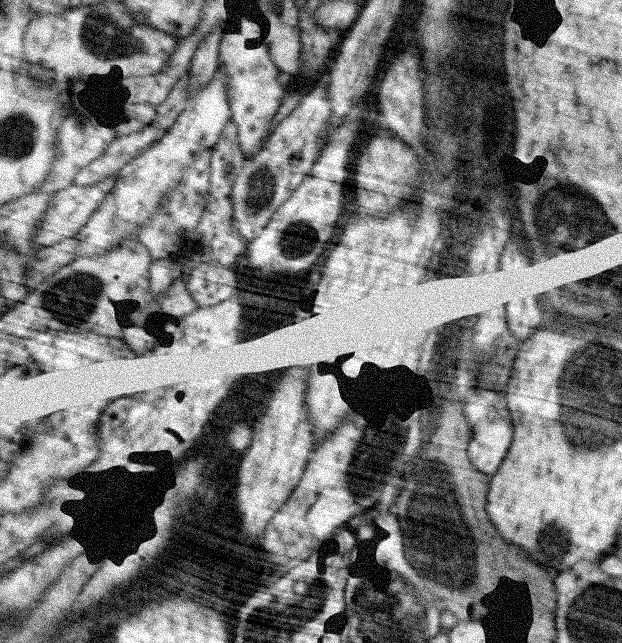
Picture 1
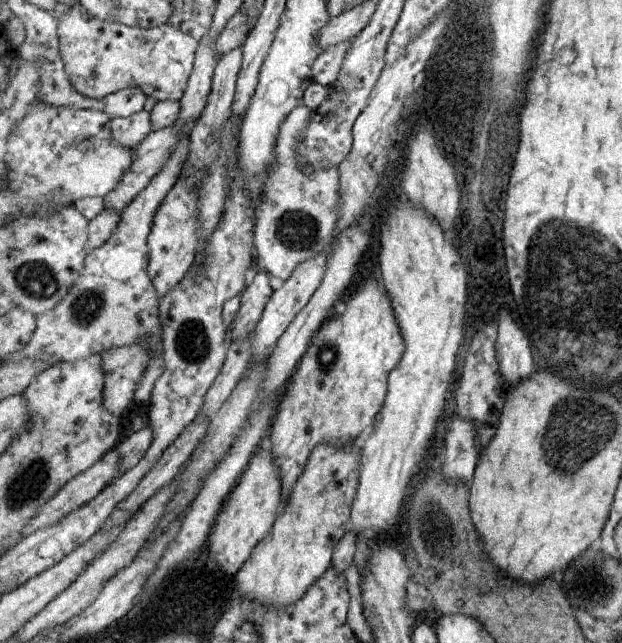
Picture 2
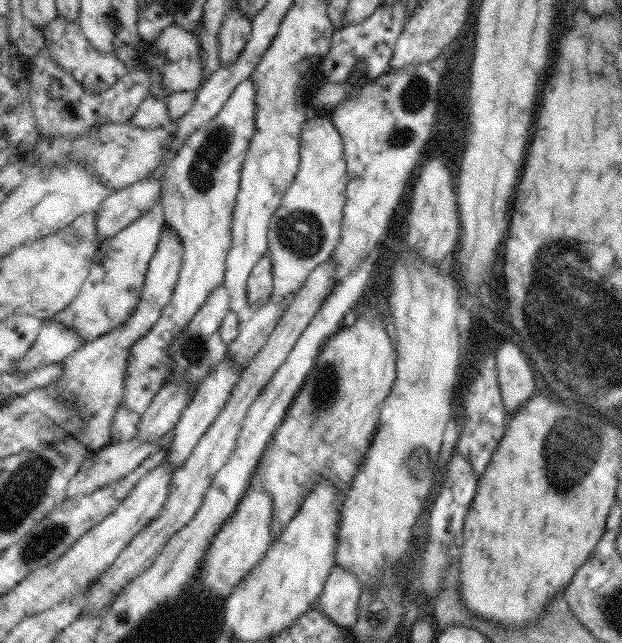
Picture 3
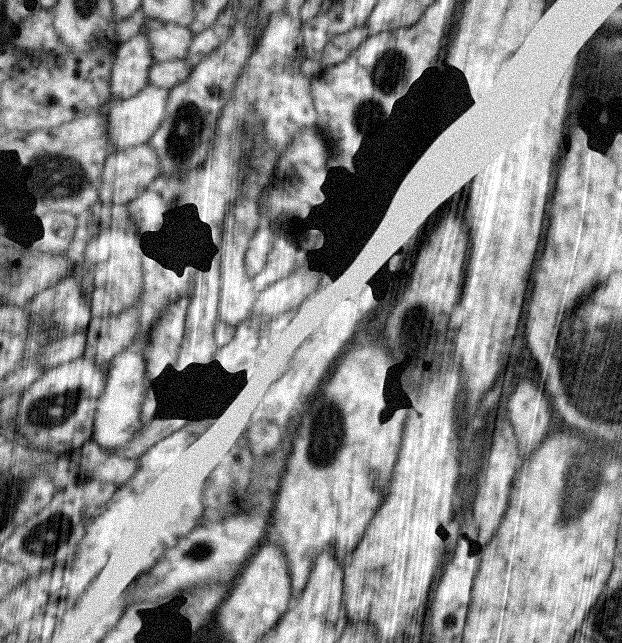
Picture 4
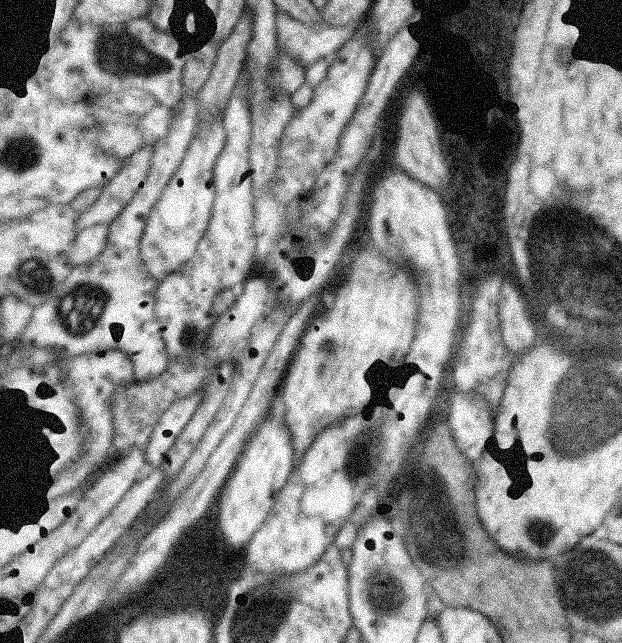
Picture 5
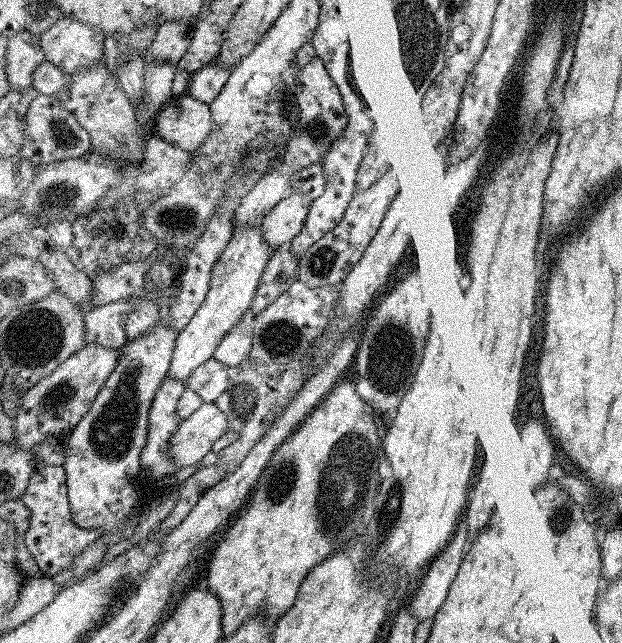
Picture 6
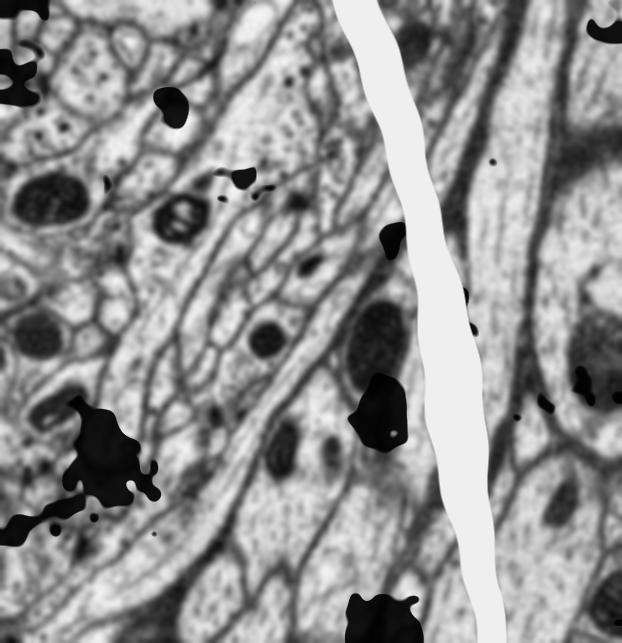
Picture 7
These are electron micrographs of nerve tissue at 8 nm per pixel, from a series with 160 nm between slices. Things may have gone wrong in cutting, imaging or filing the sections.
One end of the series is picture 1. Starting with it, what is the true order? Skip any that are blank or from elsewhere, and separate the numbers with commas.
1, 5, 2, 3, 4, 7, 6

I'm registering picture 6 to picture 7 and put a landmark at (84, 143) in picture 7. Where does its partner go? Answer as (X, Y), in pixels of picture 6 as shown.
(85, 145)

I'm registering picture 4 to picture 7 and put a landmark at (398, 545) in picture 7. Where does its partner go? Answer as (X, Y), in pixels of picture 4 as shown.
(441, 555)

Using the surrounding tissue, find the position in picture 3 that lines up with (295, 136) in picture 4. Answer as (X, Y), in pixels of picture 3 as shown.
(316, 153)

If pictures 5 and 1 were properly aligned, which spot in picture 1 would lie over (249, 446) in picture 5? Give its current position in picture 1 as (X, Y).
(254, 467)

